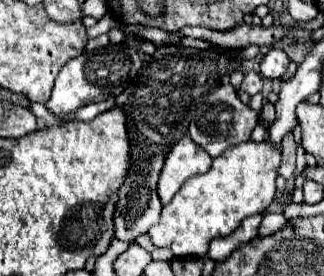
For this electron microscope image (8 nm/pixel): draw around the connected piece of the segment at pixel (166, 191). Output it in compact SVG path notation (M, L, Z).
M182 135L182 139L178 139L178 143L174 143L174 147L170 149L160 171L158 195L162 205L170 203L170 199L176 195L176 191L186 179L198 173L206 173L210 165L212 157L202 147L198 147L188 135Z

